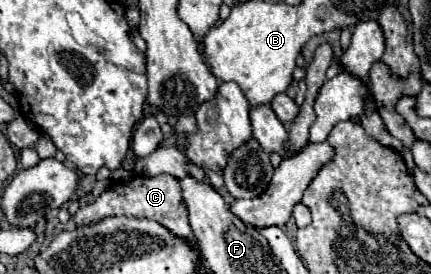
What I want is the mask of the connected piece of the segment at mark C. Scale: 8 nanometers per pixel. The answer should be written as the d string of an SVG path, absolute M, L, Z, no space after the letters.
M160 174L160 176L134 176L128 182L112 182L106 192L102 192L92 204L82 204L78 212L74 214L76 226L84 226L90 222L98 222L106 216L126 216L126 218L148 218L164 228L168 228L172 234L188 242L192 248L198 246L196 236L192 234L192 228L188 224L188 210L186 202L182 198L182 188L178 184L178 178L172 174Z

